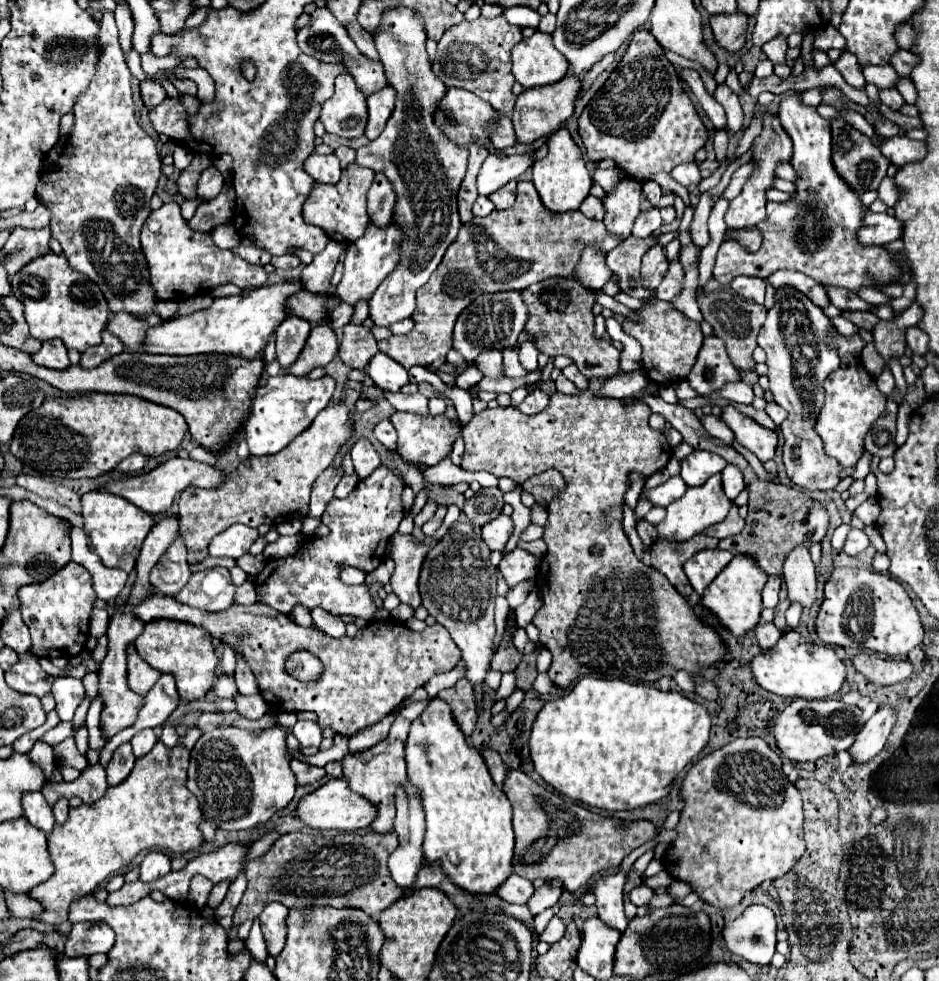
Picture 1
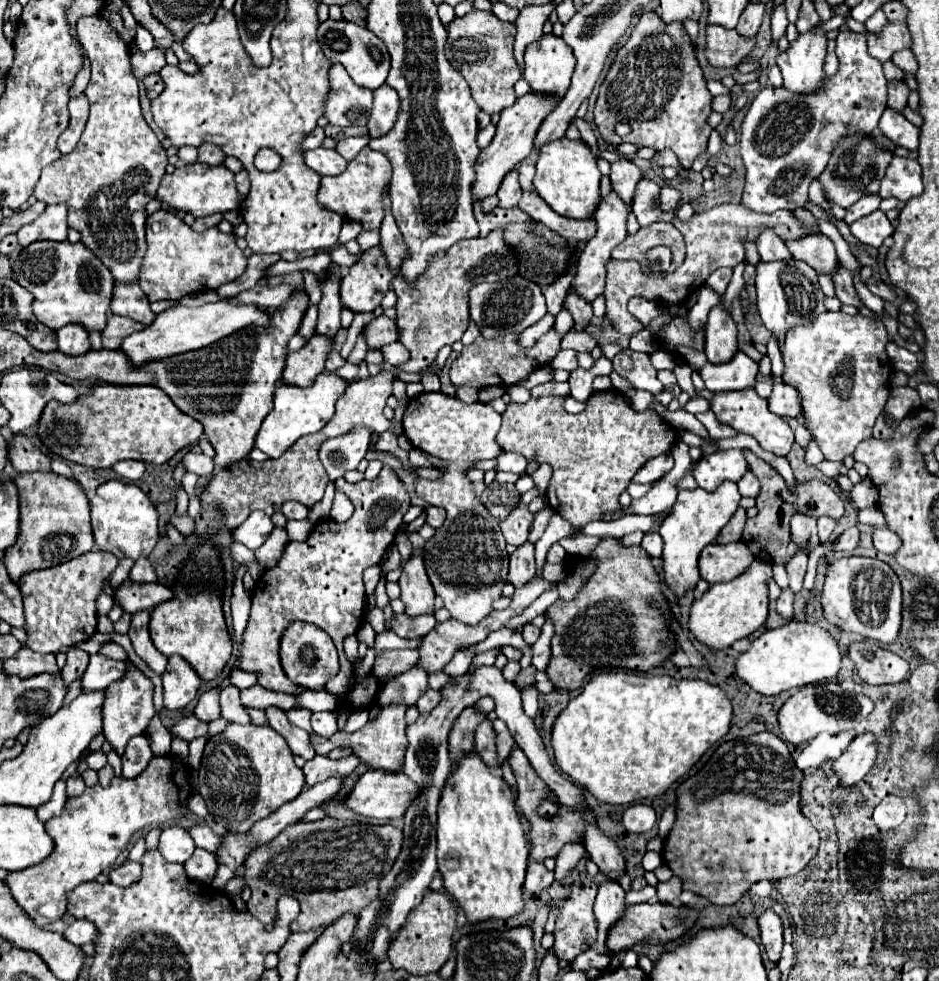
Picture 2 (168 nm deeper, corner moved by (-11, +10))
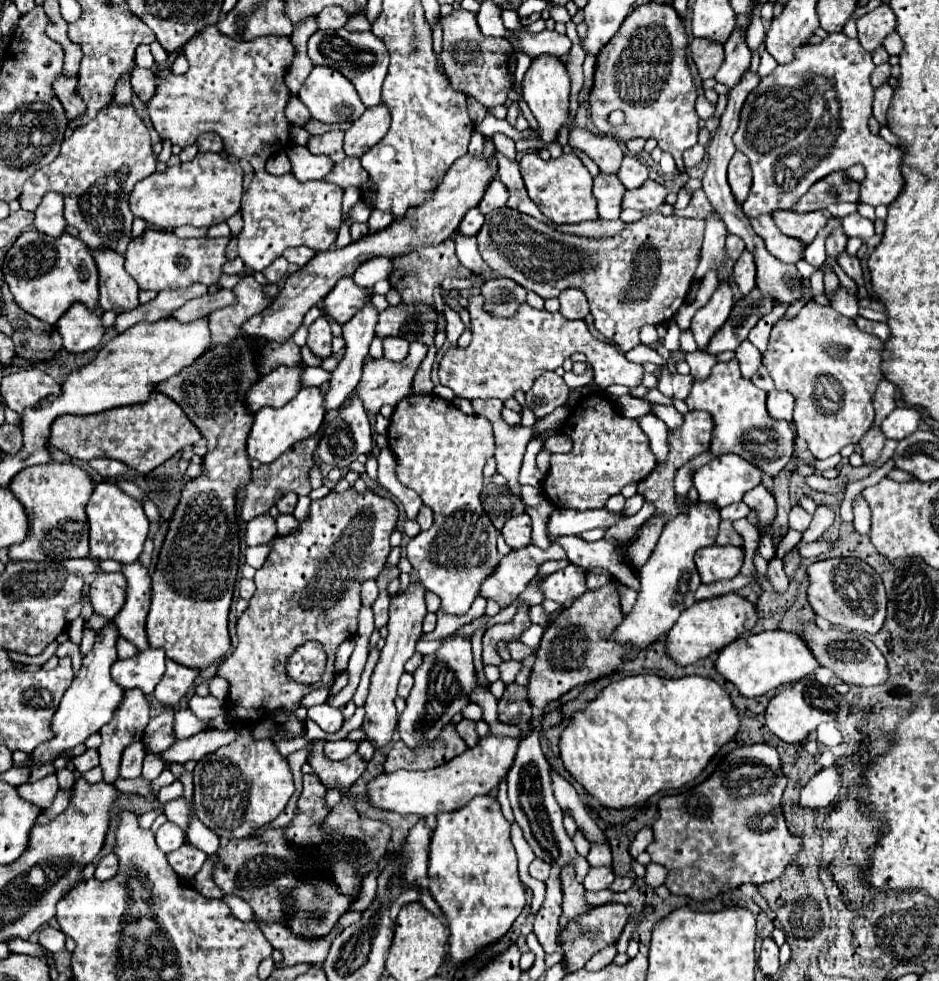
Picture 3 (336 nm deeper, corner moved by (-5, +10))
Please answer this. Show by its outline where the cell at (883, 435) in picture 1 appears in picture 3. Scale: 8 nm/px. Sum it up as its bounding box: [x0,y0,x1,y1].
[873,380,895,426]

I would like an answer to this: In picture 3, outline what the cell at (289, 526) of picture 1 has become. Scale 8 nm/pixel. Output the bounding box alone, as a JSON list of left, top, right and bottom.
[277,494,297,514]

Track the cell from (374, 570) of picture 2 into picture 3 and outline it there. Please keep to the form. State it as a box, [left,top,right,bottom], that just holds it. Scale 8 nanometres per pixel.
[361,580,379,606]

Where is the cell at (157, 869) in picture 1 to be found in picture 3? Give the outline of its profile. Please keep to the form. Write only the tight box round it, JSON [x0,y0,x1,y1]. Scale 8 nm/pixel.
[155,822,185,854]

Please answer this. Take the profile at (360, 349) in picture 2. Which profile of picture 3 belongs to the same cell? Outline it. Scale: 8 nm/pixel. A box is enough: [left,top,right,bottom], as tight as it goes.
[325,298,379,410]

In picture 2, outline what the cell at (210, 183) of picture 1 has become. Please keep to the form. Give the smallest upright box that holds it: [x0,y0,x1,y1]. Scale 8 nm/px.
[157,162,241,218]

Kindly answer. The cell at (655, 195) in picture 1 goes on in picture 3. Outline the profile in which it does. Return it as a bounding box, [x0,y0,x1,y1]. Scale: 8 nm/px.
[659,152,678,176]

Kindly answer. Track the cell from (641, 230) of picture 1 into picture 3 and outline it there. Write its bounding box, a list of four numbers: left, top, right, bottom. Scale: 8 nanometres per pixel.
[617,154,649,190]

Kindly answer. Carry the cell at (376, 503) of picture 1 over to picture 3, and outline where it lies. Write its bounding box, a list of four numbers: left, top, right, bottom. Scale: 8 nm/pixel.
[217,488,397,710]

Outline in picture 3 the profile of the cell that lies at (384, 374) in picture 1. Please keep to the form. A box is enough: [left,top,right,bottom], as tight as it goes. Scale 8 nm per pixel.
[385,338,409,360]

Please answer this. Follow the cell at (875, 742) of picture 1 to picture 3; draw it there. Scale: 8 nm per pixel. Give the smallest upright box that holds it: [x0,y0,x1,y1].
[799,766,841,810]

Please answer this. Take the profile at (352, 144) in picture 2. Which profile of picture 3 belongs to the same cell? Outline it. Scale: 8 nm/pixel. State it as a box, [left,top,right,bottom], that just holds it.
[307,130,345,162]

